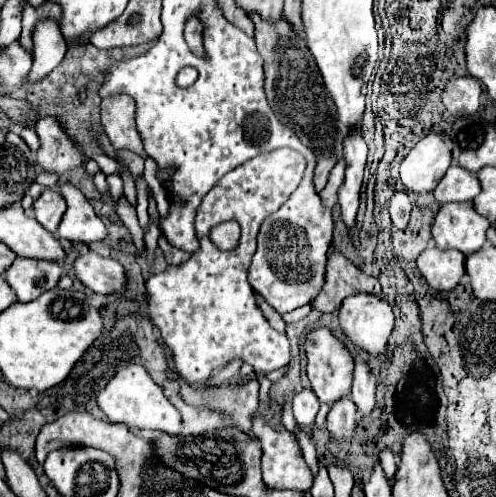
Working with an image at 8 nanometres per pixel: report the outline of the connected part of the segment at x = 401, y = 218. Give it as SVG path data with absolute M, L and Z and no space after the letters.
M399 191L399 193L395 193L393 197L391 197L391 207L389 207L389 211L391 211L391 219L393 219L393 225L397 227L397 229L403 229L403 227L407 227L407 223L409 223L409 213L411 213L411 203L409 203L409 197L407 197L407 193L403 193L403 191Z

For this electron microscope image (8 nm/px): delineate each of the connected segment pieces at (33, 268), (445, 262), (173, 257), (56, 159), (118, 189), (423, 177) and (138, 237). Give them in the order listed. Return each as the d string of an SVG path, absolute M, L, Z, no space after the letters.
M19 257L5 273L7 283L17 293L21 303L37 299L41 293L51 291L61 277L61 267L57 263L39 263L35 259Z
M425 249L417 259L421 275L437 291L449 291L459 285L465 275L465 255L461 251Z
M163 235L159 237L159 247L161 247L161 251L165 255L165 261L169 265L179 265L179 263L183 263L183 259L187 259L187 253L177 249L177 247L173 247L173 245L169 245L169 241Z
M57 117L39 119L35 125L35 131L41 141L41 147L37 151L37 163L41 165L41 169L61 175L85 163L85 153L65 133Z
M107 175L107 183L109 183L109 193L113 199L119 199L119 195L123 195L123 181L121 177L115 175Z
M439 135L423 137L401 163L401 181L407 191L429 193L451 165L451 151Z
M121 197L121 199L115 203L115 211L117 211L119 219L125 223L125 227L129 229L129 233L131 233L131 237L133 237L133 241L135 241L135 247L137 247L137 251L141 253L141 251L145 249L145 247L143 247L143 229L141 229L139 221L137 221L135 207L129 205L129 201L127 201L125 197Z

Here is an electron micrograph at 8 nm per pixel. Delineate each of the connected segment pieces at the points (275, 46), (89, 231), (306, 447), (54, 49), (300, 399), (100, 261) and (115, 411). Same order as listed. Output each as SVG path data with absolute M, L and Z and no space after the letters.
M253 13L251 21L255 23L255 41L257 51L263 57L265 69L265 93L267 101L273 107L273 113L293 129L299 139L317 153L317 167L315 167L315 189L321 191L327 183L329 171L335 163L343 157L343 131L337 125L337 109L335 103L323 83L319 67L307 47L305 37L301 37L285 17L277 21L267 21L261 15Z
M65 183L61 187L61 193L67 199L67 211L57 229L59 237L71 243L103 241L107 237L107 227L101 221L101 217L97 217L97 213L93 211L91 203L83 197L83 193L71 183Z
M298 427L295 429L295 434L301 444L303 457L306 463L309 465L313 477L317 475L318 467L317 467L317 453L316 448L310 437L301 431Z
M51 19L37 23L33 41L33 64L27 76L27 83L35 83L45 78L53 67L63 61L67 53L67 45L63 41L59 25Z
M303 389L293 397L293 413L295 421L301 427L309 427L315 423L315 415L319 411L319 399L311 389Z
M93 251L79 255L75 265L77 279L95 293L113 295L123 293L127 287L127 275L119 261L111 257L101 257Z
M127 365L115 373L107 387L97 397L99 407L109 417L111 423L123 423L137 429L155 429L169 435L181 435L181 415L163 395L163 389L149 377L145 367Z

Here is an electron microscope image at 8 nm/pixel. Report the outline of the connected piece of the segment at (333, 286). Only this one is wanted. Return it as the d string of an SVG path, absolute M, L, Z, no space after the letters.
M333 251L327 259L327 283L313 305L305 305L283 315L285 323L295 323L303 319L311 309L322 313L332 313L341 307L343 299L353 293L381 293L381 285L375 277L365 275L357 265L353 265L343 253Z

